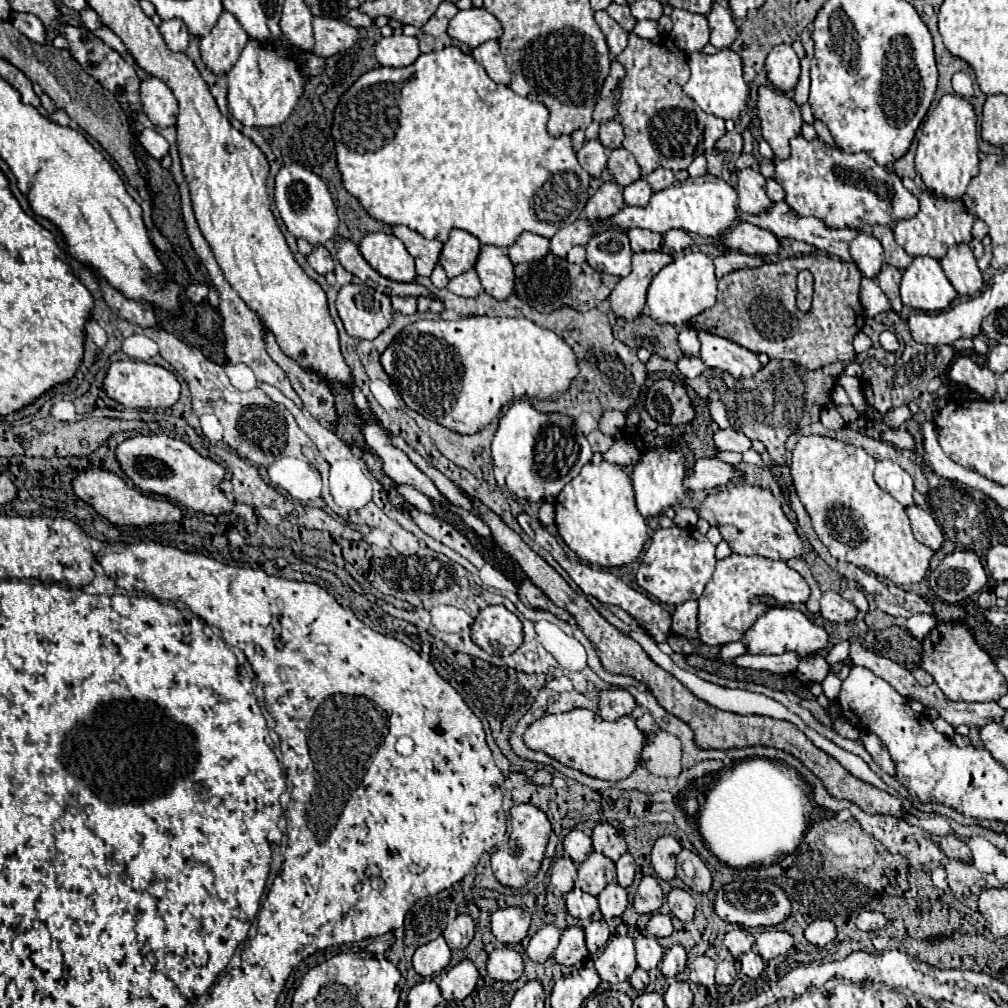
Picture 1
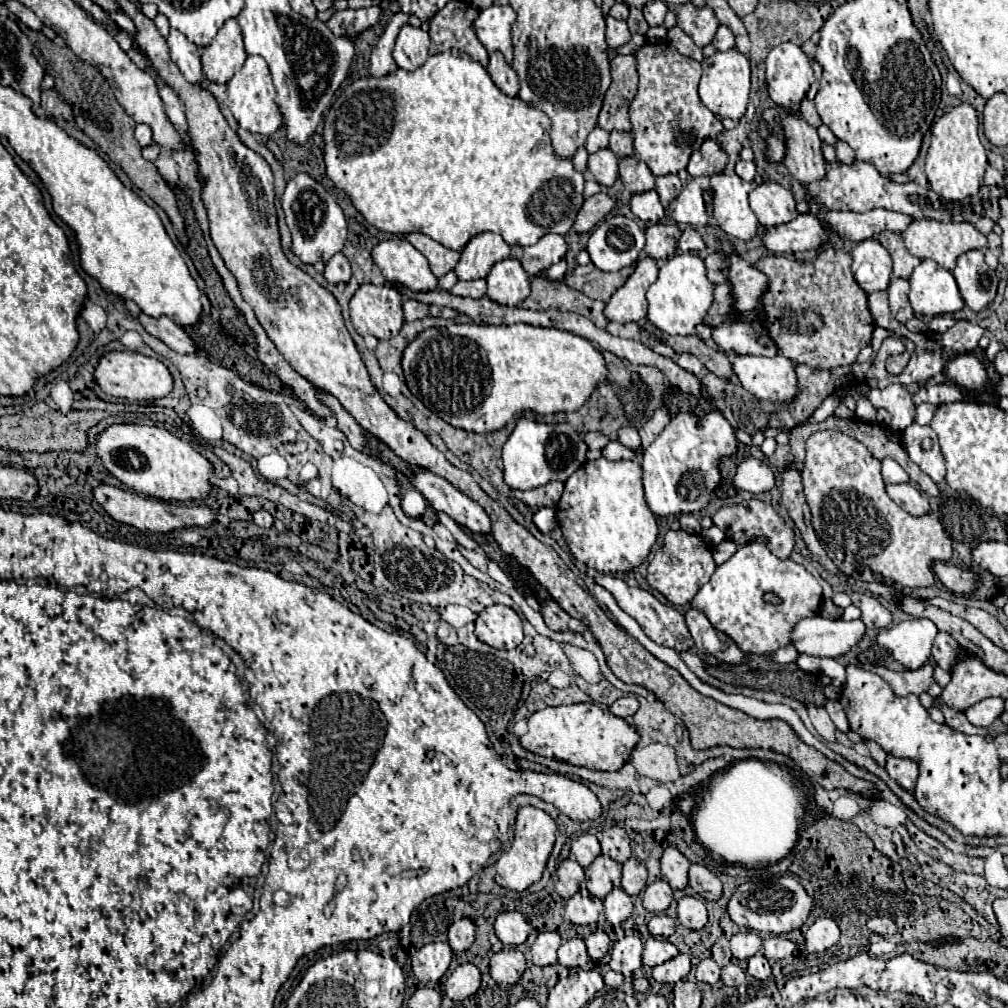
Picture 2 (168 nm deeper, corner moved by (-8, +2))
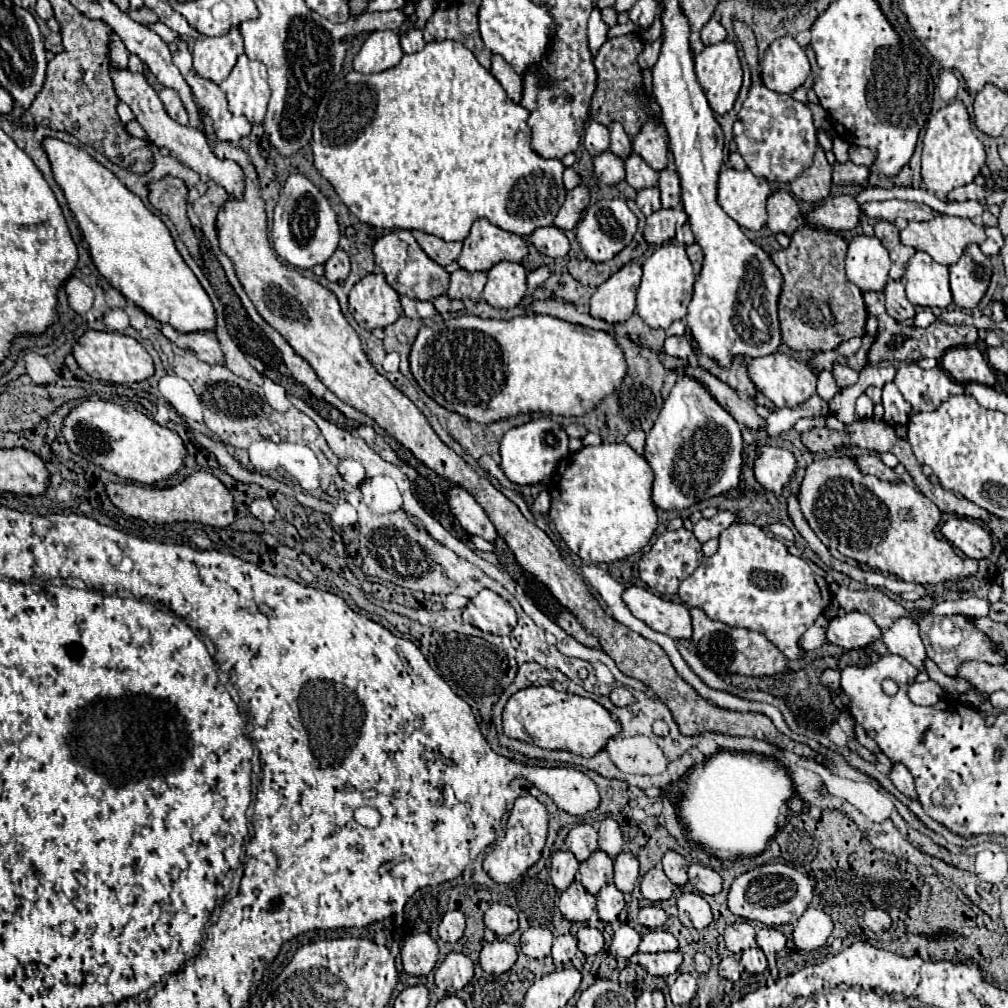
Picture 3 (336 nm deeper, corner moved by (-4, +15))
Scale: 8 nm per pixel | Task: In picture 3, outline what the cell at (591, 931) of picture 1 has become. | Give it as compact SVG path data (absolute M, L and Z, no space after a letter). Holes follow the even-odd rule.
M583 927L577 933L577 947L583 955L597 955L603 949L603 935L595 927Z

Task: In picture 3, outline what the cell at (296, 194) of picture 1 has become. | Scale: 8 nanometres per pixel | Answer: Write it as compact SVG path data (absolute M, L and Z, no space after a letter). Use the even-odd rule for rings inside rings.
M299 173L289 175L273 213L273 247L289 265L297 269L313 269L315 265L325 265L325 261L335 253L339 243L337 215L329 207L325 195L307 177Z

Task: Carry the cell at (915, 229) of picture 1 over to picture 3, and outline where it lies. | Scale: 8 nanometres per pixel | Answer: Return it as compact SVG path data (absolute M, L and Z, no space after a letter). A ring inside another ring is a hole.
M937 215L931 221L909 221L905 229L901 229L901 243L909 245L917 251L925 251L929 253L937 263L949 267L955 261L959 261L959 257L963 255L963 251L967 249L967 245L971 243L983 243L985 241L985 231L983 225L973 223L971 219L961 219L961 217L949 217L949 215Z

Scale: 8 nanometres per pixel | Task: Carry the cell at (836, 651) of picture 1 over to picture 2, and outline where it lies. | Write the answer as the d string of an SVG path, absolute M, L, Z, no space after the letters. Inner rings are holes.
M915 618L879 630L875 642L879 642L883 648L889 648L897 662L917 670L929 660L935 634L937 626L931 620Z

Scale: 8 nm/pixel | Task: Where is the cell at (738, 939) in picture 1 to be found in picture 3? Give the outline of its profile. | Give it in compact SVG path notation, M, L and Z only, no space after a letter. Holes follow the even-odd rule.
M747 921L733 923L723 931L723 939L731 953L741 953L749 947L755 947L755 929Z

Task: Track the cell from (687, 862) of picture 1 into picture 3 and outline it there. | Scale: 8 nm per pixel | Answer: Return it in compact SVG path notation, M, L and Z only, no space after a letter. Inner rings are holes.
M699 863L689 865L689 883L701 895L715 895L721 891L721 875L711 867L703 867Z

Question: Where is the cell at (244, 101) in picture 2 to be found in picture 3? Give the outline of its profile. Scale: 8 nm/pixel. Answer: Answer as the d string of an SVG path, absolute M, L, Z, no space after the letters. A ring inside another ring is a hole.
M241 55L231 71L231 75L219 85L227 95L229 109L233 115L245 115L251 123L261 123L267 111L267 103L271 97L271 89L267 85L267 69L261 61L251 61L247 55Z

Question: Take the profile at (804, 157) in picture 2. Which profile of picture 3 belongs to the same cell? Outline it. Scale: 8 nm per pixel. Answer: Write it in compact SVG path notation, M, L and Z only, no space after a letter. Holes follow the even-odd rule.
M819 147L813 159L813 165L803 171L803 175L799 179L795 179L791 185L791 193L809 203L809 205L817 205L819 201L823 201L829 191L831 191L831 165L825 159L823 149Z

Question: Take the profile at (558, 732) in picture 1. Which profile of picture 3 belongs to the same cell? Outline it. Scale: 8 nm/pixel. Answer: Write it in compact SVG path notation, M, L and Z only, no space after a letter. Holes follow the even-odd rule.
M531 685L527 689L519 689L507 699L507 705L503 709L503 733L507 737L533 743L543 749L569 751L581 757L593 757L619 731L619 723L609 715L605 707L601 707L593 699L561 693L549 685Z

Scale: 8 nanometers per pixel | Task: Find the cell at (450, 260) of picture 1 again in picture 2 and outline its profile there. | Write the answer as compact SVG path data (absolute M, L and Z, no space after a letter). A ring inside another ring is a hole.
M481 232L473 236L461 250L461 258L455 266L455 274L459 280L485 278L495 262L505 260L509 256L511 256L511 248L509 244L503 242L499 234Z

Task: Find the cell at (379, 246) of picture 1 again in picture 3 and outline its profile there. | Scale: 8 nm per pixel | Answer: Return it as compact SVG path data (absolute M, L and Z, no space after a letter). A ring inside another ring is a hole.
M391 231L391 233L383 235L375 243L373 255L375 255L375 263L383 269L387 283L399 295L411 297L415 301L431 301L431 299L447 293L449 273L441 265L437 265L435 261L431 261L427 257L427 253L417 245L411 231Z

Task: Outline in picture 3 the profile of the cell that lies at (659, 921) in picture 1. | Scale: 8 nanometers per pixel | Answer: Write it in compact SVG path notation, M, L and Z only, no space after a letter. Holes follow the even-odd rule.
M649 905L649 907L643 907L639 911L639 923L643 927L647 927L647 929L663 927L665 921L667 921L667 915L665 915L665 911L659 905Z

